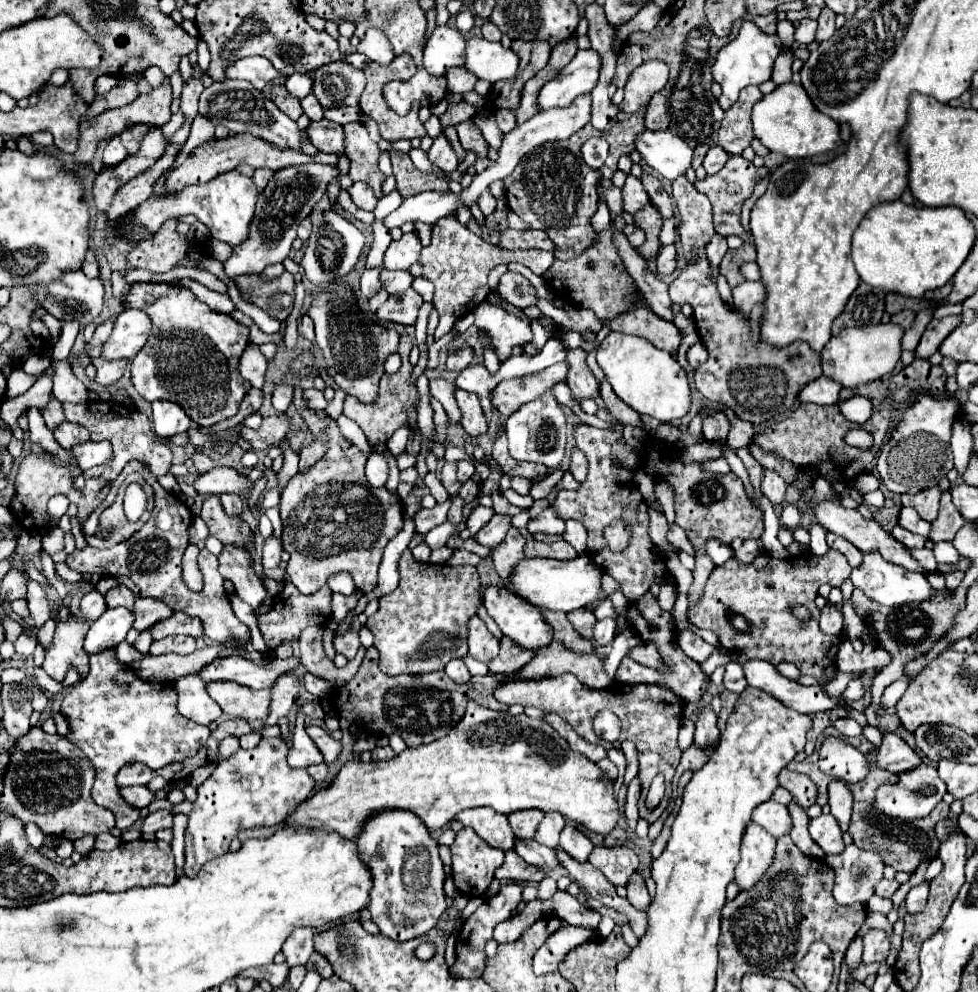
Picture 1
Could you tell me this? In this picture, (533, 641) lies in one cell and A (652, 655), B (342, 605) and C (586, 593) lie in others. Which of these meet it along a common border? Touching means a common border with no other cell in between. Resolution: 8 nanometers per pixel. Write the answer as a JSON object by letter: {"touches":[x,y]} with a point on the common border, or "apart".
{"A":"apart","B":"apart","C":{"touches":[521,597]}}

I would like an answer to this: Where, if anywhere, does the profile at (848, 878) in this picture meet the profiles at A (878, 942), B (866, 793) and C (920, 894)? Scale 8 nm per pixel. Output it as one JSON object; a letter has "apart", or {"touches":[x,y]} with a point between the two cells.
{"A":"apart","B":{"touches":[870,849]},"C":"apart"}

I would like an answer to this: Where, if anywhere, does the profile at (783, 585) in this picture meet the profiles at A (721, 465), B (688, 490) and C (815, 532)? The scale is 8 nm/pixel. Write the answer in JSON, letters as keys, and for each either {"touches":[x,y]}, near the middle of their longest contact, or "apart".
{"A":"apart","B":{"touches":[703,589]},"C":{"touches":[820,554]}}

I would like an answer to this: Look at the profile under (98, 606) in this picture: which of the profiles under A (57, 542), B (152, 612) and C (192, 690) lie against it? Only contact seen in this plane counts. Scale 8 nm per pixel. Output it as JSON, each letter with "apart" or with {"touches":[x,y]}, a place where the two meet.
{"A":"apart","B":"apart","C":"apart"}

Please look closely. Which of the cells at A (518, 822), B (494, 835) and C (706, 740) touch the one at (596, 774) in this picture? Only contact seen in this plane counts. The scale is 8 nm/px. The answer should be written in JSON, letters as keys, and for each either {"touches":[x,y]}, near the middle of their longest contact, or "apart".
{"A":{"touches":[525,808]},"B":{"touches":[481,806]},"C":"apart"}

